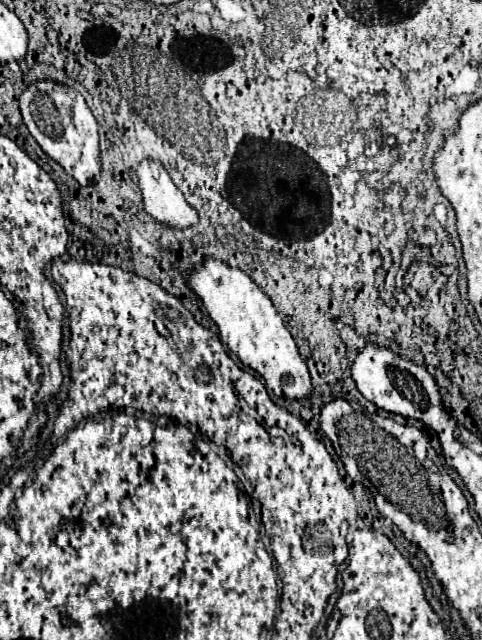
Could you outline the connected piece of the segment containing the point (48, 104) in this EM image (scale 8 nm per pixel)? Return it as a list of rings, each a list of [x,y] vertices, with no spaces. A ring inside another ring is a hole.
[[[54,81],[32,83],[20,95],[20,111],[30,135],[38,141],[42,151],[64,167],[80,185],[88,187],[100,175],[100,145],[98,145],[98,123],[88,109],[84,97],[70,87]]]

